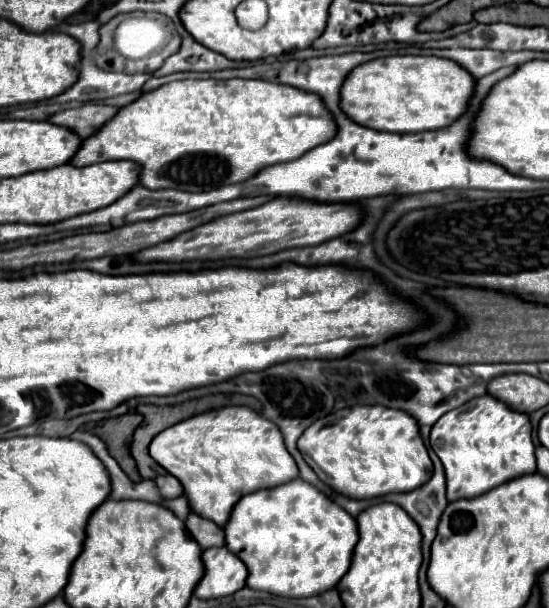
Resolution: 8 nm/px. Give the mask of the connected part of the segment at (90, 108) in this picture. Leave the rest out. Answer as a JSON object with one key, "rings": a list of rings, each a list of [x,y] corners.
{"rings":[[[85,104],[73,110],[61,110],[49,118],[49,122],[57,126],[71,128],[79,138],[87,138],[95,134],[107,120],[117,114],[117,108],[105,104]]]}

